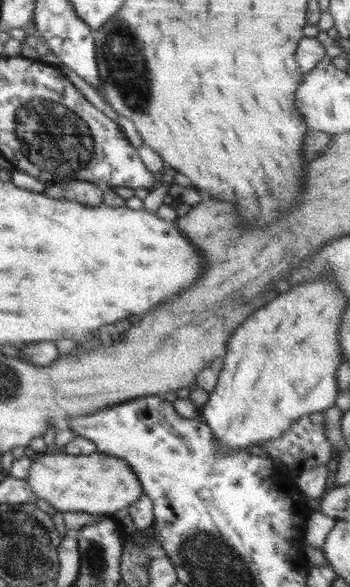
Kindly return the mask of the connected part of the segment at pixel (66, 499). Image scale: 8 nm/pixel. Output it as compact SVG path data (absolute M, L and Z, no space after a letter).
M60 450L40 454L36 462L32 462L25 481L33 493L49 502L57 511L82 511L93 515L114 514L117 510L129 507L143 495L132 468L114 456L92 453L86 456L70 456Z

